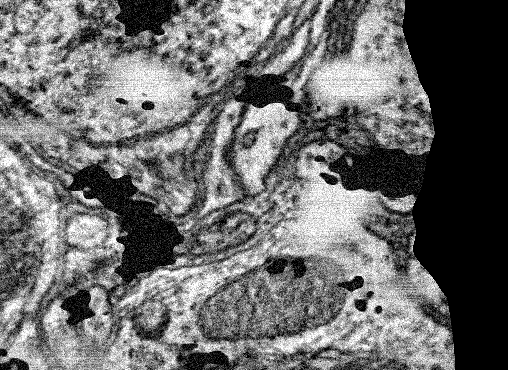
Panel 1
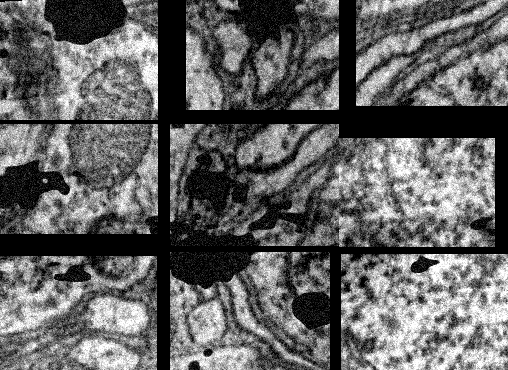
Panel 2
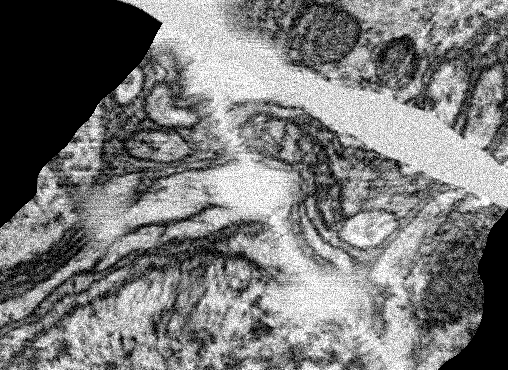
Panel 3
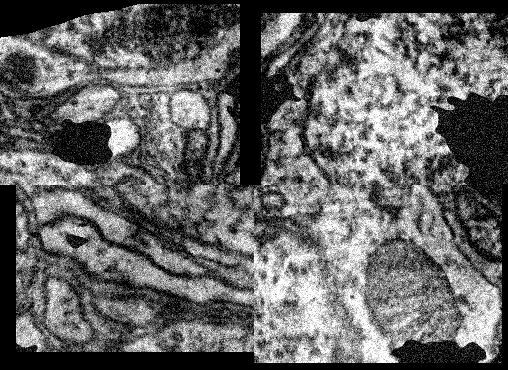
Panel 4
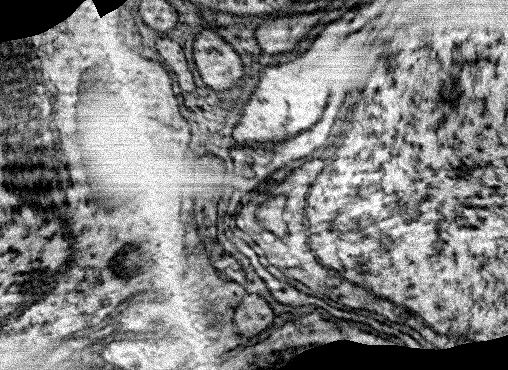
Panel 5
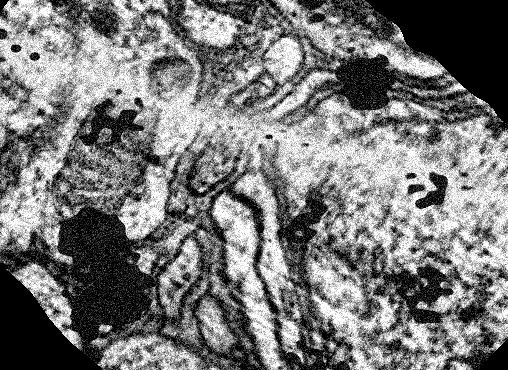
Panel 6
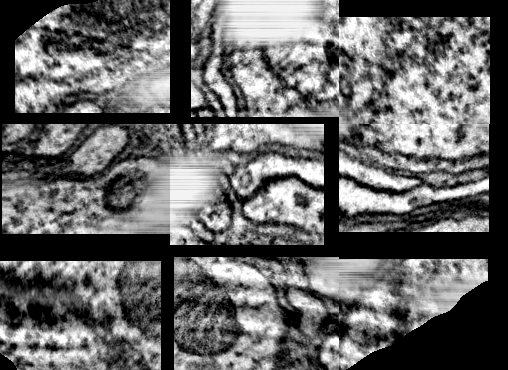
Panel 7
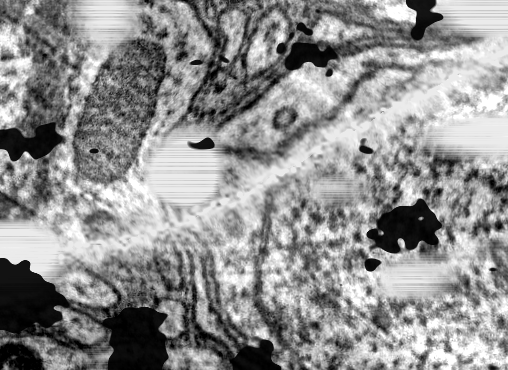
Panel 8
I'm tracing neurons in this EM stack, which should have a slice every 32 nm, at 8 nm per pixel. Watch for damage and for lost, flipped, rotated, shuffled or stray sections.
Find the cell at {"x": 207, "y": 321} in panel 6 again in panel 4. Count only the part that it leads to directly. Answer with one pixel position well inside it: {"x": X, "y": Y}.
{"x": 136, "y": 310}

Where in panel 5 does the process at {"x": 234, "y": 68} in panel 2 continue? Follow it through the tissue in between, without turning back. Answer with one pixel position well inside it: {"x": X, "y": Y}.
{"x": 170, "y": 52}

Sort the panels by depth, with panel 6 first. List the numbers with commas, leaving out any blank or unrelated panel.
6, 4, 2, 7, 3, 8, 1, 5

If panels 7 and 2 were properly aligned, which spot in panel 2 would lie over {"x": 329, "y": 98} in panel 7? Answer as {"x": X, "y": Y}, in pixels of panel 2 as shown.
{"x": 327, "y": 213}

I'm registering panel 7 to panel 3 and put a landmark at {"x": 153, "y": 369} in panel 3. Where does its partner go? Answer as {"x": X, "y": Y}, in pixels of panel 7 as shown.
{"x": 399, "y": 107}

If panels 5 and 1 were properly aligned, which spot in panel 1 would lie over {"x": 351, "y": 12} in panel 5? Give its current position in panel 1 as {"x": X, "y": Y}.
{"x": 327, "y": 32}

